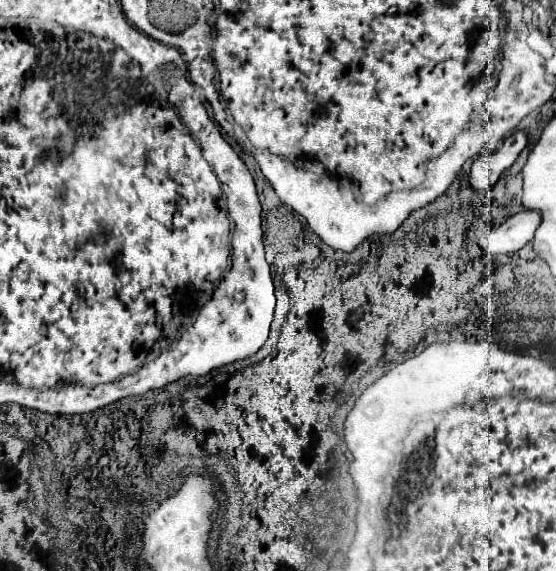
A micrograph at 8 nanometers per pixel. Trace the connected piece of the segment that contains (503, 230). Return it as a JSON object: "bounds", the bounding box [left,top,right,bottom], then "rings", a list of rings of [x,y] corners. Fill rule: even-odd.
{"bounds":[481,212,539,254],"rings":[[[517,212],[517,220],[515,216],[509,216],[501,226],[491,228],[485,234],[481,240],[483,254],[511,254],[527,246],[533,240],[539,222],[537,212]]]}

